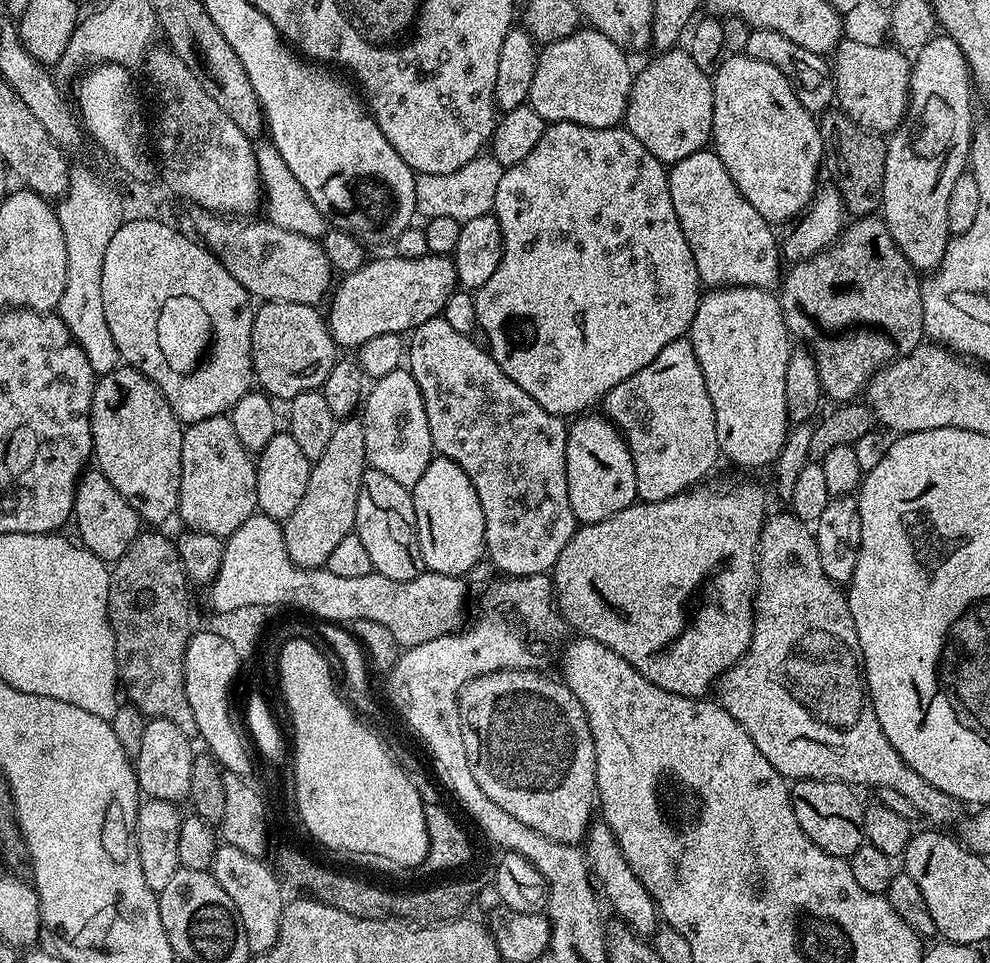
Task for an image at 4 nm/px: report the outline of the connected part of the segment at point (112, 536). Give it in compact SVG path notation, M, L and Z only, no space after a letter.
M99 470L85 471L76 490L72 514L74 525L80 531L79 543L105 562L121 560L142 531L142 521L134 506L130 506L114 486L110 486L110 478Z

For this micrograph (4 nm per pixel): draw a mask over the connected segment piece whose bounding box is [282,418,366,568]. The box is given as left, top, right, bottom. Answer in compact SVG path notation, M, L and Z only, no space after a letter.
M344 418L330 434L330 443L322 458L314 461L310 470L310 482L298 510L283 521L284 541L290 558L303 568L325 567L330 554L342 538L353 535L356 527L358 494L362 486L362 474L366 471L366 434L359 419Z

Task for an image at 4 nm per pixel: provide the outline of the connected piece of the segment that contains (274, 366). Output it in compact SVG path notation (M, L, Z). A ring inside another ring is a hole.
M270 300L255 309L252 318L252 371L255 383L269 397L287 402L298 394L319 389L337 359L338 345L319 307Z

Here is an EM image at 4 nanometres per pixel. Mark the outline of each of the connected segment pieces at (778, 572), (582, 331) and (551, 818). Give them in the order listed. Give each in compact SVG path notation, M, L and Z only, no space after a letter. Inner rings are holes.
M785 514L785 516L769 515L765 519L764 529L760 535L760 551L758 553L758 583L754 601L752 645L746 650L743 658L729 672L720 677L718 692L719 688L720 696L718 695L718 702L720 705L727 710L730 718L734 718L743 726L746 734L750 734L754 746L758 746L758 750L762 750L762 758L766 758L766 762L770 762L770 766L774 766L774 770L778 770L778 774L789 781L839 780L840 783L849 786L869 784L873 790L882 788L898 790L898 794L903 794L906 798L910 798L910 802L914 802L914 806L918 806L921 817L925 821L928 819L932 823L929 825L932 826L952 824L966 811L966 805L963 800L938 790L938 786L930 786L930 782L926 782L926 778L922 778L922 774L918 774L918 770L911 768L900 757L898 750L894 750L894 746L890 746L890 738L886 738L886 734L882 734L882 726L878 722L878 714L874 714L874 706L868 693L868 681L864 678L864 665L860 658L860 643L858 642L858 634L854 630L854 618L848 609L848 597L842 591L841 585L834 583L830 578L826 578L826 570L822 570L822 558L818 558L818 546L816 545L813 529L796 516L791 514Z
M552 122L545 127L542 138L538 138L538 146L522 158L514 166L505 168L498 191L494 194L492 212L501 227L504 240L504 253L494 274L486 284L475 293L476 322L479 331L484 331L486 347L502 366L502 370L542 410L550 410L550 414L561 418L576 418L587 413L591 404L599 405L604 395L618 382L626 382L630 374L638 374L642 366L650 366L654 358L662 351L662 346L670 346L670 342L689 335L694 314L700 305L702 285L698 266L694 266L694 254L690 254L690 246L686 242L686 234L682 234L682 226L678 222L678 214L674 214L674 202L670 202L670 186L668 185L668 168L634 134L630 134L623 126L615 128L591 128L574 122Z
M507 668L490 674L482 674L478 678L464 683L463 690L458 698L458 710L462 722L462 746L466 746L466 758L470 762L470 774L474 774L474 782L494 802L494 806L500 806L510 814L510 818L516 818L522 822L522 826L530 826L530 830L538 830L546 838L556 840L560 844L579 845L588 835L590 825L593 823L594 805L597 803L596 794L596 751L594 750L594 738L588 725L588 716L584 712L582 702L578 702L576 695L568 689L568 685L559 679L551 680L540 670L530 668Z

